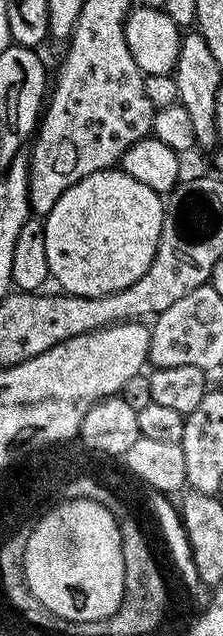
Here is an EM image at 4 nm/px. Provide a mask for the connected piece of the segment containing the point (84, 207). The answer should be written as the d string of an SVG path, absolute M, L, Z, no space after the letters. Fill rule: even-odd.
M120 168L84 176L84 180L72 184L72 188L56 200L52 212L44 215L44 248L48 248L51 279L55 283L58 281L65 293L76 296L104 296L128 288L128 284L136 284L136 280L148 272L156 256L165 215L163 195L152 192L152 188L148 188L148 184L140 184L140 180L132 180L132 176Z

